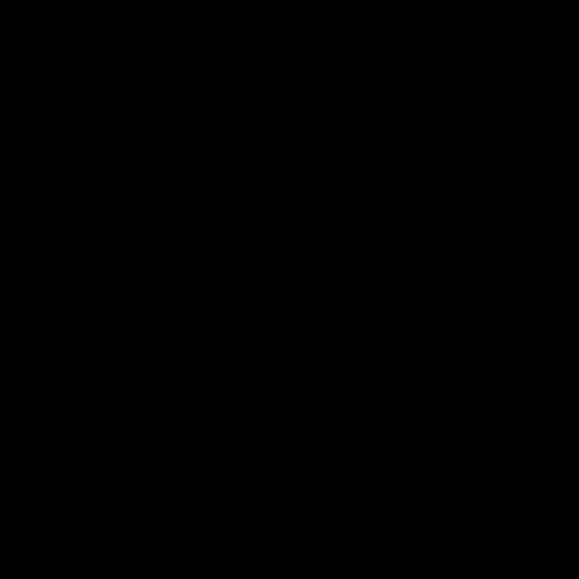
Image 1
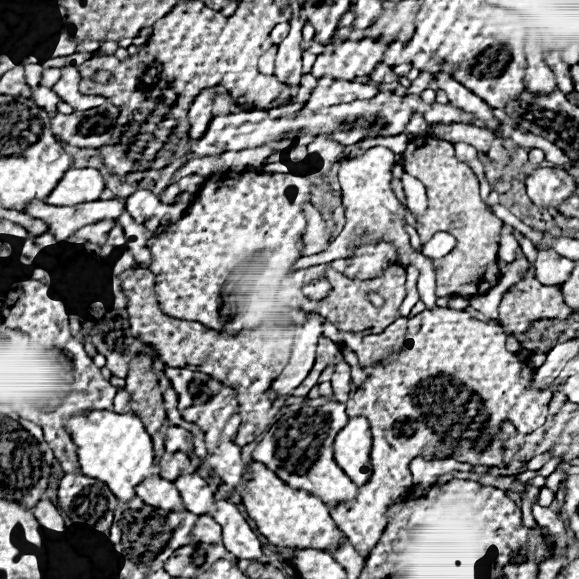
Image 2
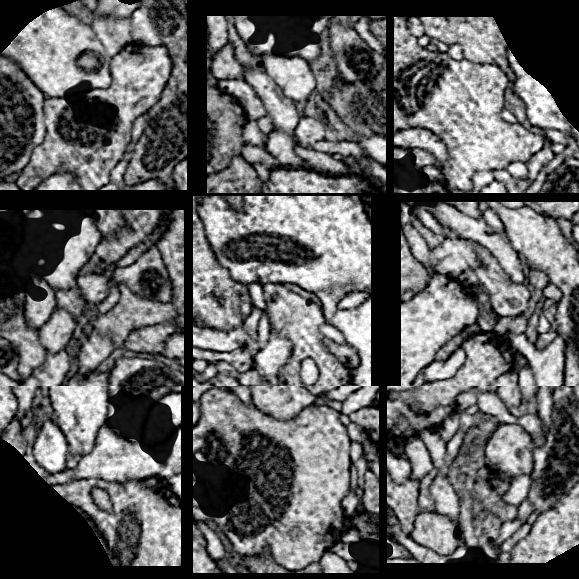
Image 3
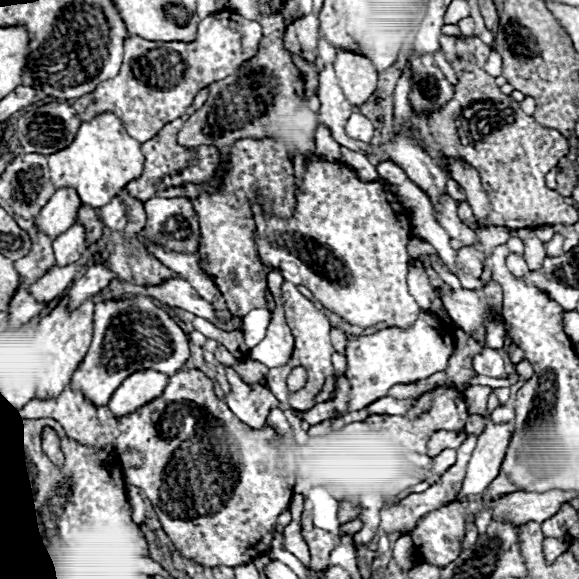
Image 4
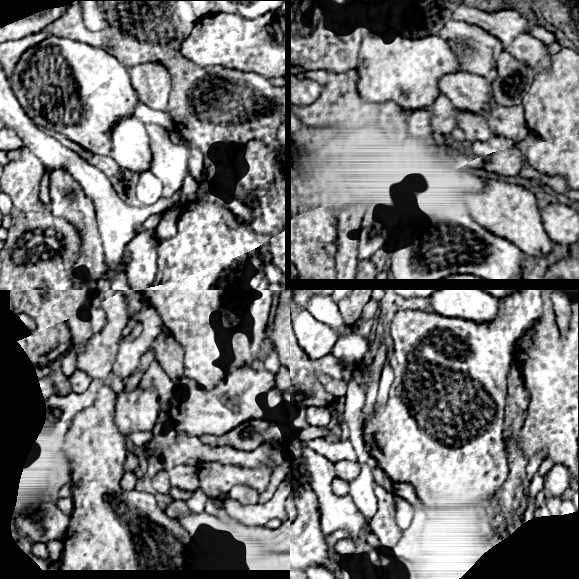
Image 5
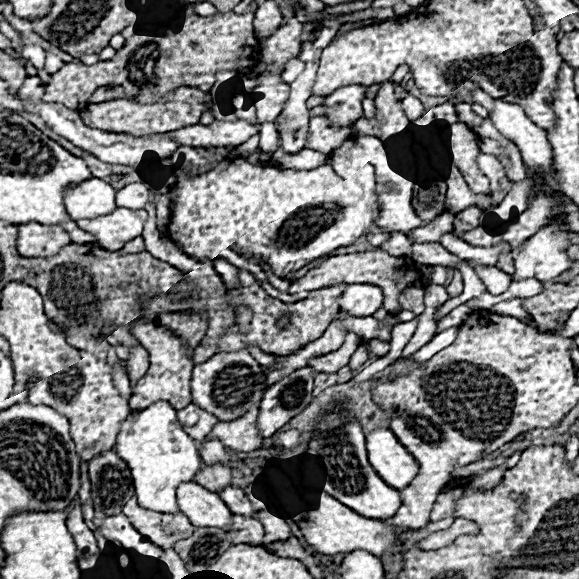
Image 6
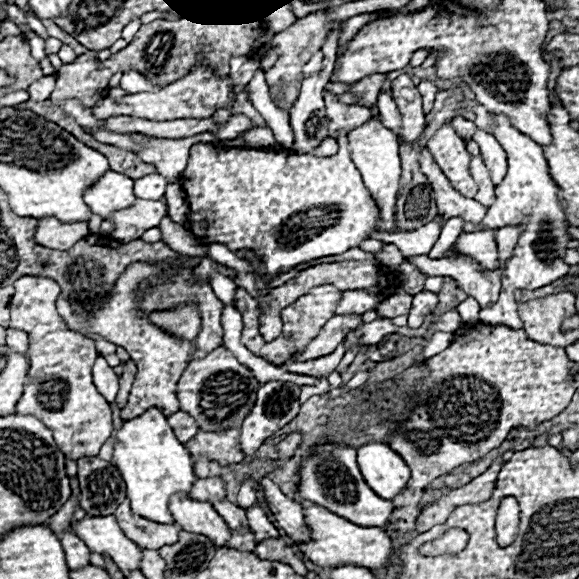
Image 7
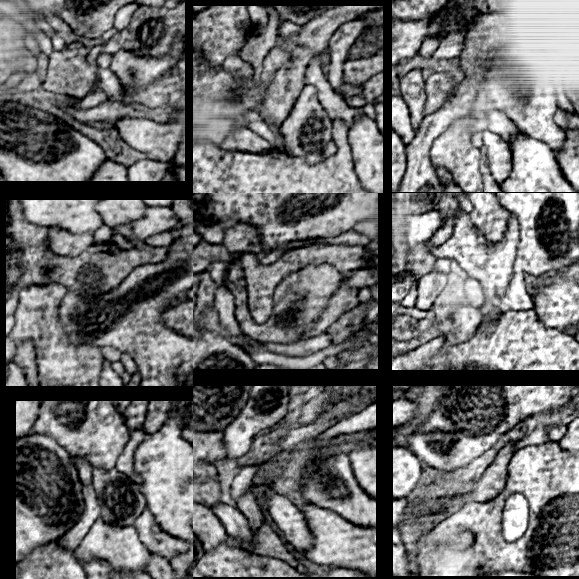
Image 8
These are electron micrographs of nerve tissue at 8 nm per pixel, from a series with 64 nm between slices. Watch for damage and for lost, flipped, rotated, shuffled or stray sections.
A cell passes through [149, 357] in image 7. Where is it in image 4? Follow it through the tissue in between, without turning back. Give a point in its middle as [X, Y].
[163, 157]

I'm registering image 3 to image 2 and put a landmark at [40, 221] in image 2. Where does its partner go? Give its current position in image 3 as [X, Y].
[239, 54]

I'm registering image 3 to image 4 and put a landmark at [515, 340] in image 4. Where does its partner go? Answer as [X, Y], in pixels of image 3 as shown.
[534, 270]

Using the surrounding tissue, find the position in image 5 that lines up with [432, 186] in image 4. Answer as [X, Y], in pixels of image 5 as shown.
[120, 274]

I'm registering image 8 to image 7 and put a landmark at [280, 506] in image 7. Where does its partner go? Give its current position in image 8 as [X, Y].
[269, 503]

